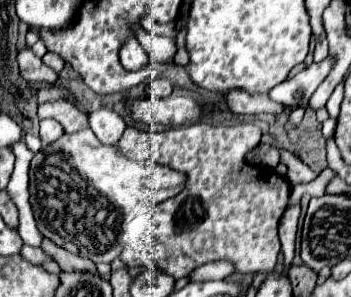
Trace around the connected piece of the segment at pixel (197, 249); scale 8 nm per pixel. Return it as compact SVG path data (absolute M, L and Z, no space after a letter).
M199 121L193 125L181 125L163 131L143 131L133 125L127 127L117 145L123 155L129 155L137 161L153 161L183 171L187 175L187 183L177 197L167 199L165 203L155 207L151 225L147 225L145 233L137 241L139 249L123 249L121 261L127 267L155 267L157 271L167 273L173 279L181 279L199 265L219 259L233 261L239 273L271 273L281 251L277 227L281 215L289 205L291 185L275 169L253 167L251 163L245 163L245 153L259 143L261 129L253 123L237 127L213 127L207 121Z

